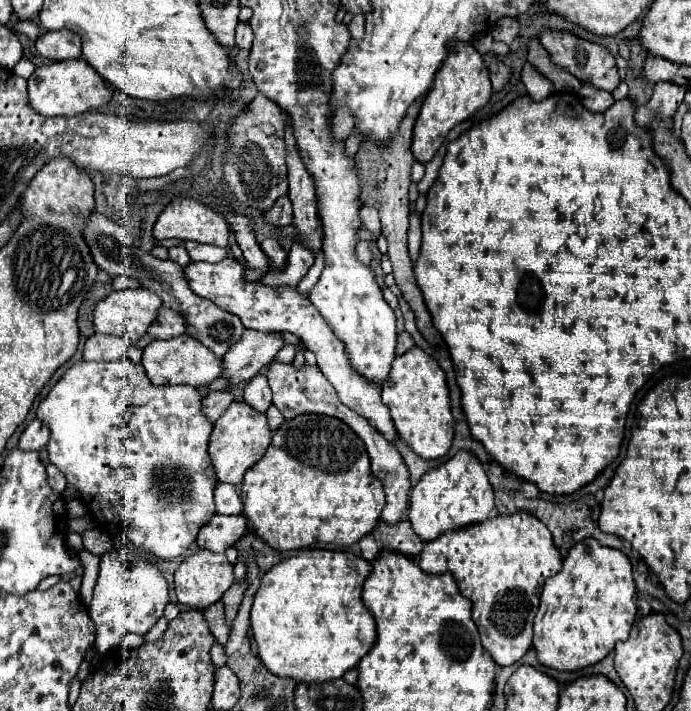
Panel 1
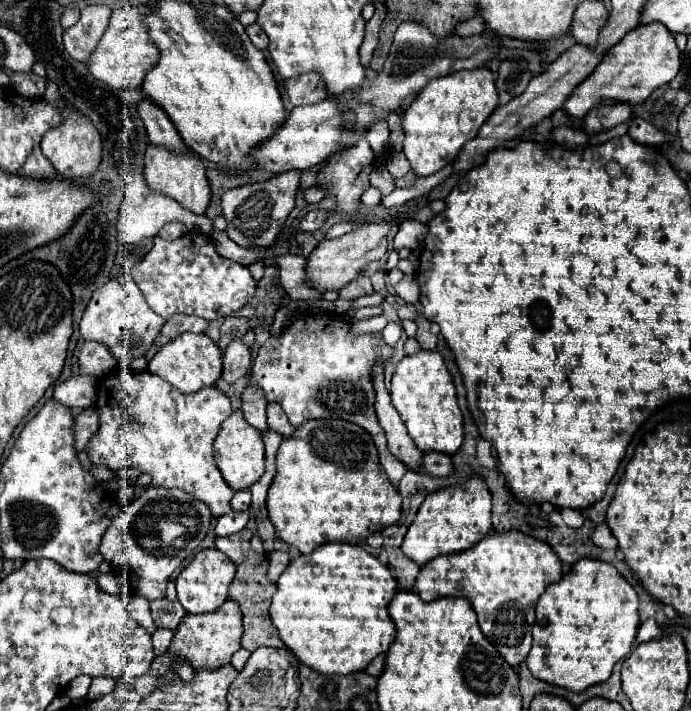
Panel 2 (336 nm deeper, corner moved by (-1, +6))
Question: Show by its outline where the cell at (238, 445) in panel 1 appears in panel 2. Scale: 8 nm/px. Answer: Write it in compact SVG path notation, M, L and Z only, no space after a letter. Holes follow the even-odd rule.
M234 410L224 422L214 440L214 460L224 480L234 490L250 488L264 474L264 442L262 434L244 420L242 410Z

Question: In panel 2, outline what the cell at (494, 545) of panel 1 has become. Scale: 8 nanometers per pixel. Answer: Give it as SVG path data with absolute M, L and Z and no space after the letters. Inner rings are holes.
M520 530L488 532L476 546L442 554L420 568L414 588L424 600L438 596L464 596L472 602L484 636L496 646L504 660L514 668L526 660L532 646L534 608L548 584L562 578L562 562L556 552Z

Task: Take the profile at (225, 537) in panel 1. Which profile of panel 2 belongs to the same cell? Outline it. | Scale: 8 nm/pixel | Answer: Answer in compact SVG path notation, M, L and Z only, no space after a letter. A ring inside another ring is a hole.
M230 512L224 514L222 518L218 518L216 522L216 536L230 536L234 532L240 532L248 522L248 512Z

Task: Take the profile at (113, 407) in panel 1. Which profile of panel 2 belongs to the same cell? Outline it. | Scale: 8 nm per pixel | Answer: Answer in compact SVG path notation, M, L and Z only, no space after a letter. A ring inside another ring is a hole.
M116 366L114 370L98 378L94 408L98 410L98 432L90 438L86 446L86 454L92 464L106 466L110 470L122 470L126 466L132 466L142 474L150 474L150 486L154 488L182 488L184 492L202 500L210 508L214 518L230 512L230 498L234 490L226 486L212 454L212 442L222 426L222 420L226 420L232 412L230 400L220 388L206 386L192 394L182 394L170 388L166 380L148 370L138 372Z

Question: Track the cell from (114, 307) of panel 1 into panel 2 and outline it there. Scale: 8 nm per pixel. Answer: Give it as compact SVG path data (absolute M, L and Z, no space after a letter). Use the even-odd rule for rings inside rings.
M128 256L123 263L124 273L120 278L108 280L104 286L100 286L98 290L94 290L84 316L80 320L80 334L84 340L94 340L94 342L102 342L110 348L110 352L114 354L114 358L118 358L122 362L122 366L130 366L130 362L138 356L144 356L154 338L160 334L162 324L166 322L162 316L158 316L144 300L142 292L138 290L136 282L130 276L130 269L137 262L136 256Z

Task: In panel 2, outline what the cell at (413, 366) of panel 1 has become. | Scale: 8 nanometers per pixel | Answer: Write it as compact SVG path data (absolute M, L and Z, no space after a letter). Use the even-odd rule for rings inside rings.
M420 350L418 354L404 356L392 376L392 406L398 410L410 438L420 450L434 450L442 454L454 454L462 446L464 428L462 412L456 404L454 382L438 352Z

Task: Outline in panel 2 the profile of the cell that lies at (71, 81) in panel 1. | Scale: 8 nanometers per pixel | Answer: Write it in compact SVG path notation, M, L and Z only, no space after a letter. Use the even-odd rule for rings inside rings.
M124 4L122 8L116 8L112 12L110 24L104 32L104 36L100 38L96 50L90 54L86 68L88 72L118 90L132 90L132 88L140 88L146 72L154 66L154 62L158 60L158 50L154 48L154 44L148 38L146 32L146 24L142 22L142 16L148 14L148 6L130 6Z

